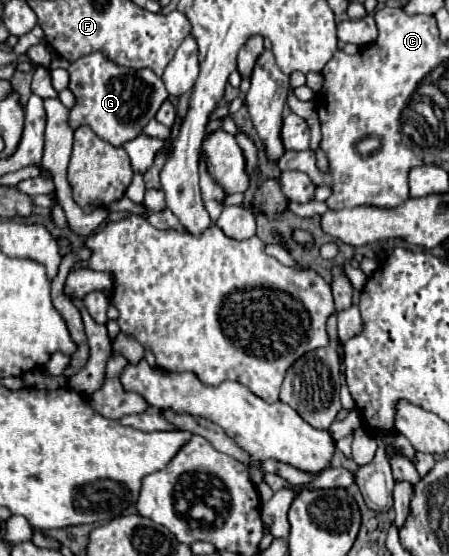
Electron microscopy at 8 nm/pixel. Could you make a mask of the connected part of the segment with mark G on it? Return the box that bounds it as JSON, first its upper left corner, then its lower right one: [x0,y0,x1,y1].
[68,53,168,147]

